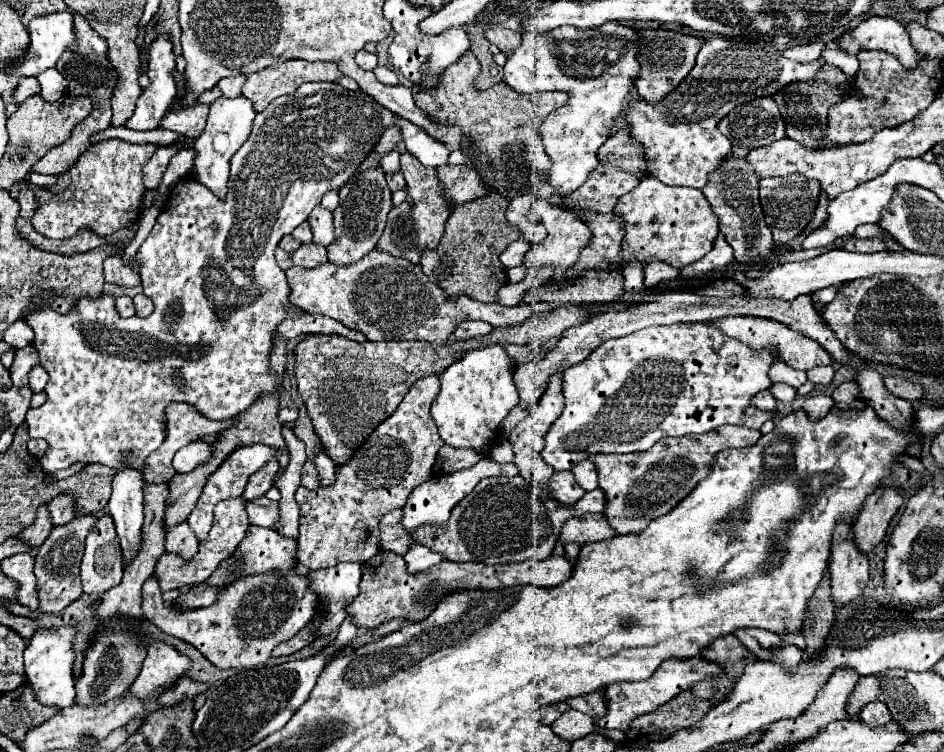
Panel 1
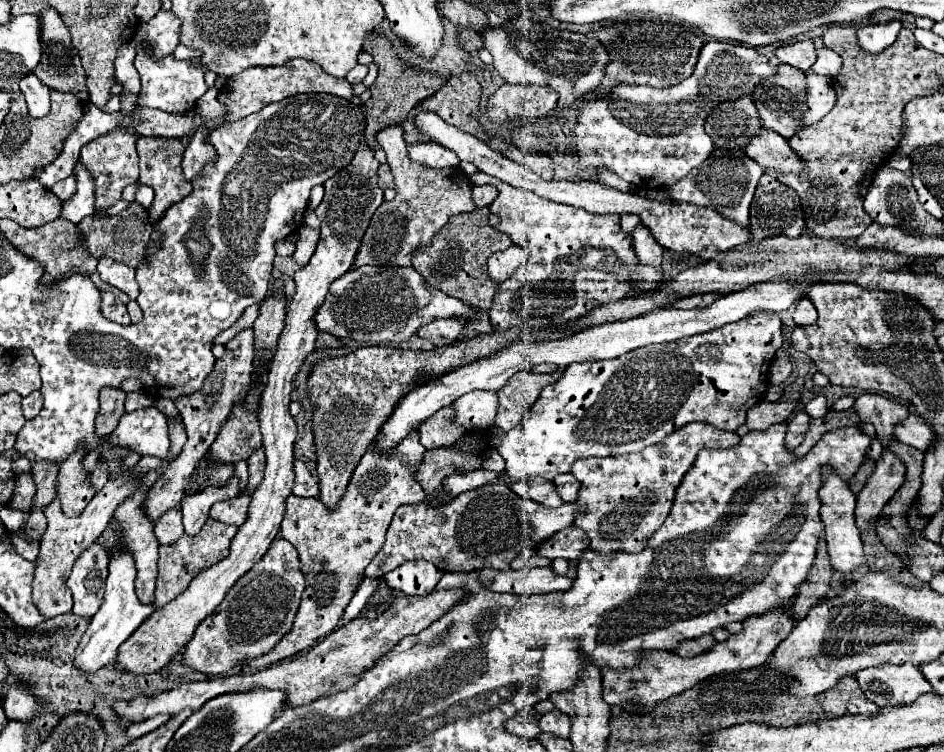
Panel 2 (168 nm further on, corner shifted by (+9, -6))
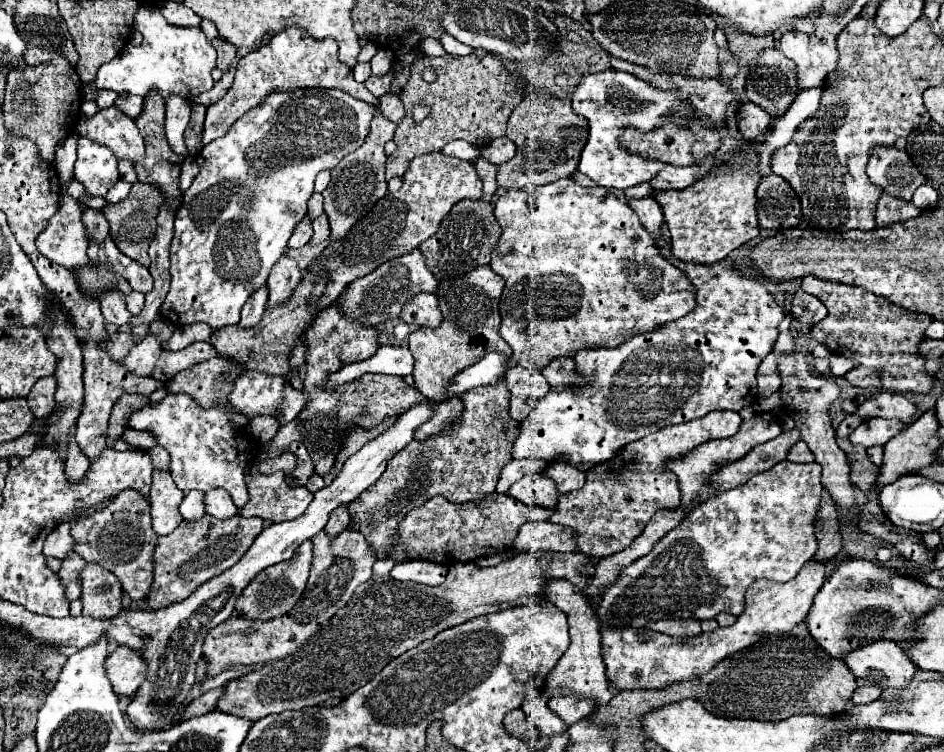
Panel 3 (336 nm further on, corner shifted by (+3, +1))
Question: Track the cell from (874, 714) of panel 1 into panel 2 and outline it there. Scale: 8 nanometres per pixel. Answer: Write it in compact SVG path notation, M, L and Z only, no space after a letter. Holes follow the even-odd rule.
M862 697L862 699L854 699L854 701L850 701L850 705L848 705L848 713L852 713L852 715L878 713L878 707L876 707L872 701L868 701L866 697Z

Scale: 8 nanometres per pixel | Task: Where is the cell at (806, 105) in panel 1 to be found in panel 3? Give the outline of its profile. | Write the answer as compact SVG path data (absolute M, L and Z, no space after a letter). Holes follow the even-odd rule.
M776 48L758 52L748 66L746 96L770 116L782 114L796 98L796 66Z

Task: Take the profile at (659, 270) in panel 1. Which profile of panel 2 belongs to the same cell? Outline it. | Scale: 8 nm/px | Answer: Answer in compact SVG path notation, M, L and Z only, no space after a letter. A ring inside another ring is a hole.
M640 227L634 231L634 251L640 265L650 265L656 271L662 271L664 249L656 243L656 239L648 233L648 229Z

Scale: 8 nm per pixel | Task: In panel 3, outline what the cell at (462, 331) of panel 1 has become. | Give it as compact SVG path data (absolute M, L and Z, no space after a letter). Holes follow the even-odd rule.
M420 292L420 294L412 296L404 304L400 318L406 324L414 324L414 326L438 326L440 310L436 306L436 296L430 292Z

